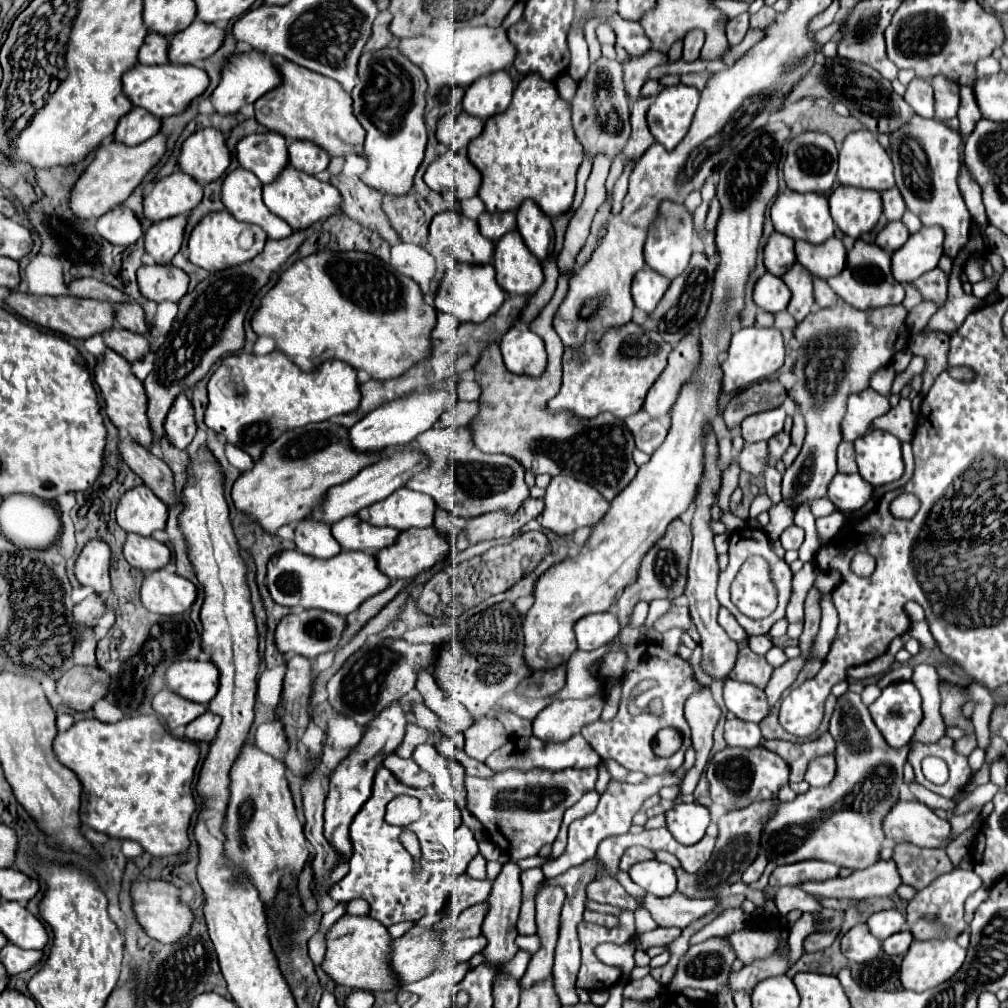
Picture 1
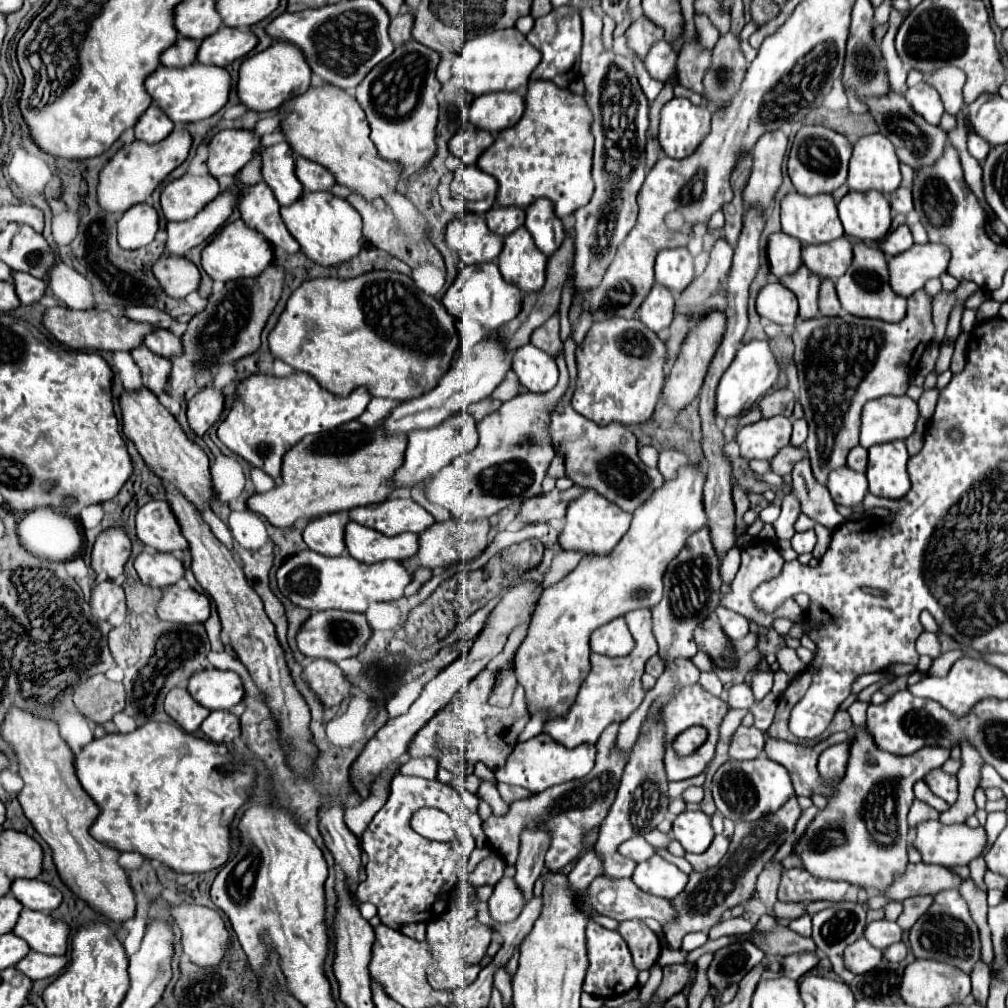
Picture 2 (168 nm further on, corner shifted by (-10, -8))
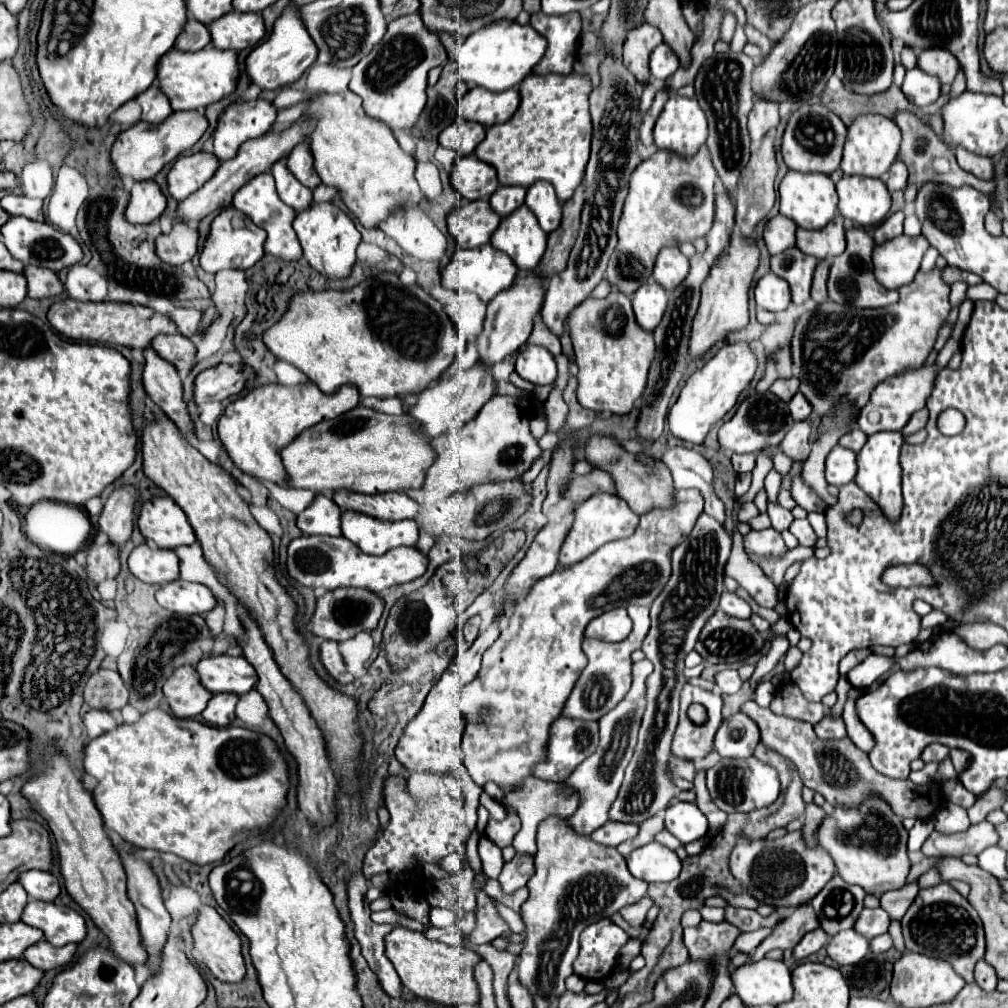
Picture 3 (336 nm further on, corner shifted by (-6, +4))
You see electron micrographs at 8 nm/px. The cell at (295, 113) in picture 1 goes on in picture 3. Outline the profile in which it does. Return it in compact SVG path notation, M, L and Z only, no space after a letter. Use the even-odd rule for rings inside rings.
M350 90L316 94L308 100L304 114L314 120L314 130L308 134L308 146L318 176L324 184L336 186L344 194L344 204L364 226L378 226L396 206L422 204L424 194L414 178L416 160L400 148L386 124L364 114L362 98L358 94L352 94Z

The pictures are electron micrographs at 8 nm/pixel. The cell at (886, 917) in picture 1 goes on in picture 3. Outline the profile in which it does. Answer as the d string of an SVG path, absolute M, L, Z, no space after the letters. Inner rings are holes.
M864 908L854 924L854 930L864 934L868 940L872 940L874 936L888 932L888 926L890 926L890 916L882 908L876 908L876 910Z

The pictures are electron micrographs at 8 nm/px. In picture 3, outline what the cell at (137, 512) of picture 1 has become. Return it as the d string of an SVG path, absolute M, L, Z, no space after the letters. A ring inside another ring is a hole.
M170 496L144 502L138 514L138 528L144 538L154 540L158 548L176 548L182 544L188 546L196 540L186 514Z

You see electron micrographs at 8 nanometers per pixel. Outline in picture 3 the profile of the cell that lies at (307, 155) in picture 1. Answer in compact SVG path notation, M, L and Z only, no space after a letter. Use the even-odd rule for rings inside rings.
M300 142L298 146L294 146L294 150L290 152L288 156L288 170L304 184L308 186L310 190L314 190L322 180L320 176L316 174L314 170L314 164L312 164L312 154L310 154L310 148L306 142Z

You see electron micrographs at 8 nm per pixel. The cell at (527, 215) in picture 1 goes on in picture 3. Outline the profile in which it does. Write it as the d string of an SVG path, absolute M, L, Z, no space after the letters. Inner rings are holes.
M538 180L534 182L528 192L526 192L526 206L534 212L538 218L540 228L550 234L560 226L560 216L562 216L562 206L554 194L554 186L550 182Z

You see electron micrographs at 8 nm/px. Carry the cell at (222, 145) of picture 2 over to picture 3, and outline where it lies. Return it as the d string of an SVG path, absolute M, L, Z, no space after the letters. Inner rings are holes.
M260 98L230 106L220 116L218 128L214 132L214 156L222 162L234 158L246 140L264 136L272 128L274 120L274 104Z

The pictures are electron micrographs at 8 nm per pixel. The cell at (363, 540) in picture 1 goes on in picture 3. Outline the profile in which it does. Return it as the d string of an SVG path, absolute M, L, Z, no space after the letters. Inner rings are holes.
M342 512L342 534L366 554L384 554L398 546L416 546L416 520L382 522L360 512Z

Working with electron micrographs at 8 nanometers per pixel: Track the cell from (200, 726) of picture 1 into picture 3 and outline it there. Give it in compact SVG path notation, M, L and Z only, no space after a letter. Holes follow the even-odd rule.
M214 694L202 712L202 718L212 726L228 726L234 716L234 706L238 702L236 694Z

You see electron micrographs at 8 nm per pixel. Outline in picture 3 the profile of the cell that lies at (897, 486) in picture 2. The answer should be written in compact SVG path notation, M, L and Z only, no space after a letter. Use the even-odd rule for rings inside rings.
M876 432L868 436L868 442L858 452L858 474L854 482L884 510L888 518L898 518L902 510L902 468L900 468L900 448L904 438L900 432Z

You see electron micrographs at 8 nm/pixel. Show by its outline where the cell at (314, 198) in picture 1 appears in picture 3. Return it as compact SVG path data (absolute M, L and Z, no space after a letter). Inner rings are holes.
M312 202L310 210L302 210L302 214L296 212L292 226L304 250L304 258L314 270L324 274L326 278L344 278L350 274L352 264L356 262L360 232L356 230L352 218L346 212L342 212L332 202Z

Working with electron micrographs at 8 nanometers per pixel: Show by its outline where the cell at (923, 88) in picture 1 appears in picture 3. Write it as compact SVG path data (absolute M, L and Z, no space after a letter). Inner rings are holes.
M918 68L908 70L902 92L914 106L928 106L938 100L940 96L940 82L936 76L930 76Z

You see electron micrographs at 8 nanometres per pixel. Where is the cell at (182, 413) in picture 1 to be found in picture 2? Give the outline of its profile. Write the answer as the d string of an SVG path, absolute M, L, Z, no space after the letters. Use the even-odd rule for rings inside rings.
M212 386L202 388L190 402L188 402L188 422L190 428L204 436L204 432L218 422L220 414L224 410L224 394L222 390L216 390Z

